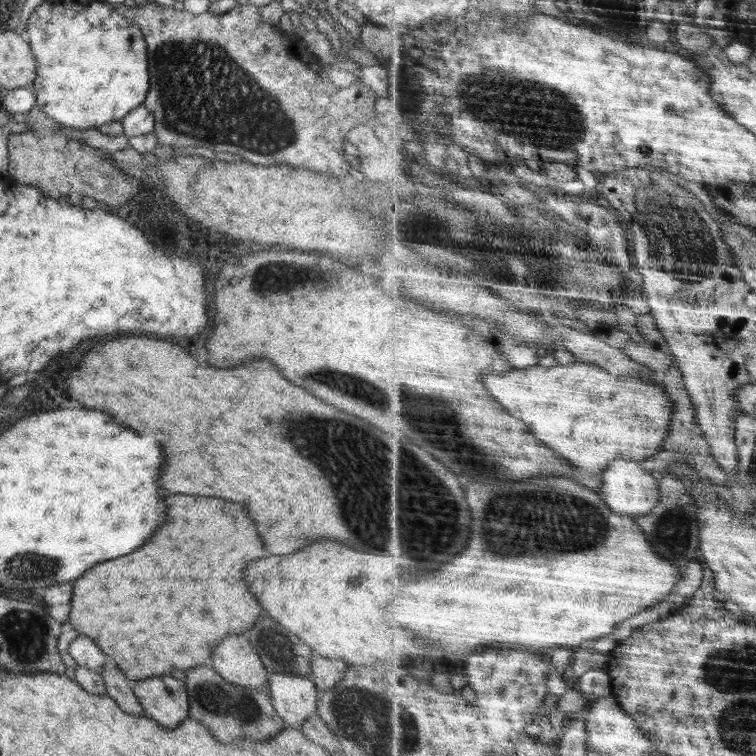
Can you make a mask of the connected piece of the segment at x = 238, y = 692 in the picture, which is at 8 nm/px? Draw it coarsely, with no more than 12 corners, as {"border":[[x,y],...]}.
{"border":[[187,671],[189,717],[219,741],[276,737],[268,688]]}

